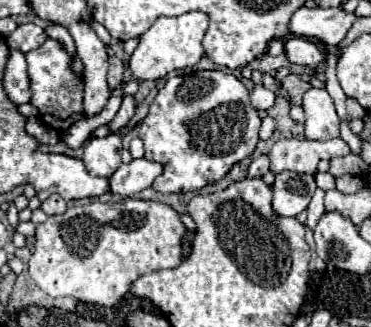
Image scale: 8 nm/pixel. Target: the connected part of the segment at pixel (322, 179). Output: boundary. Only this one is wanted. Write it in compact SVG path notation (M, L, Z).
M284 137L274 143L270 157L270 169L274 173L280 171L296 171L306 173L316 179L316 185L324 191L334 189L334 177L328 173L318 173L318 161L320 159L332 159L338 155L350 153L348 145L342 139L332 141L308 141L298 137Z

